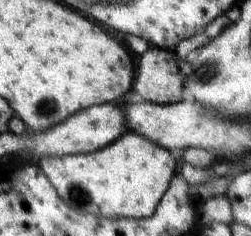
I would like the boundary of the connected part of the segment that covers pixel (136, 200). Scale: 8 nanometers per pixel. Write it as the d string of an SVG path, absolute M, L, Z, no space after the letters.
M126 131L111 145L88 154L73 154L40 158L39 166L44 176L54 187L62 202L81 215L98 218L141 219L150 218L156 212L160 199L168 190L170 181L176 175L178 163L172 160L170 152L136 132Z

